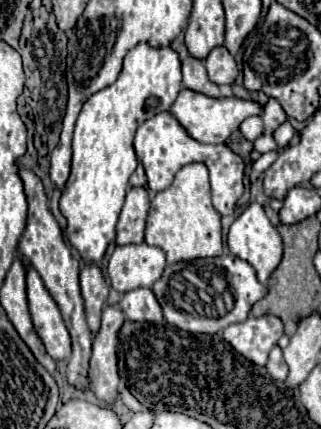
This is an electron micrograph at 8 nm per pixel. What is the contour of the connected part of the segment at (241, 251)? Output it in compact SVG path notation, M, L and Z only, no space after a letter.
M252 202L230 226L228 230L228 248L234 256L246 260L256 270L256 276L262 284L266 284L268 276L274 272L274 268L282 260L282 238L278 230L270 224L268 216L264 214L264 208L258 202Z

